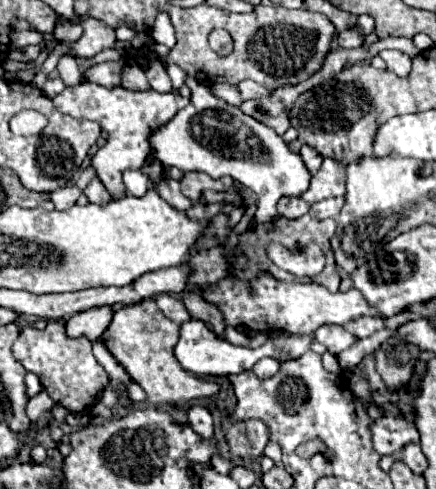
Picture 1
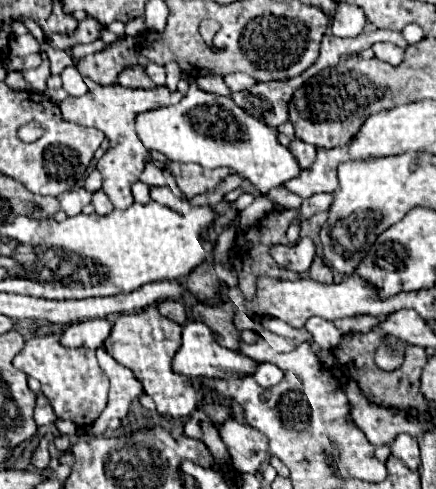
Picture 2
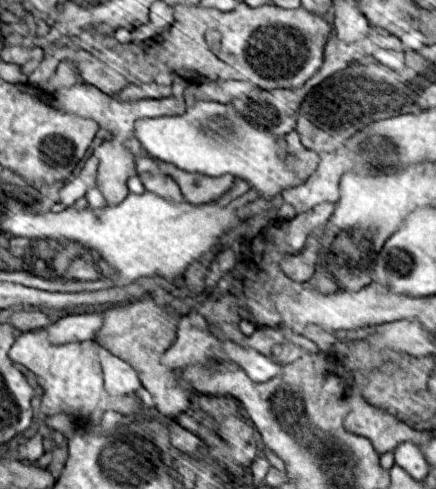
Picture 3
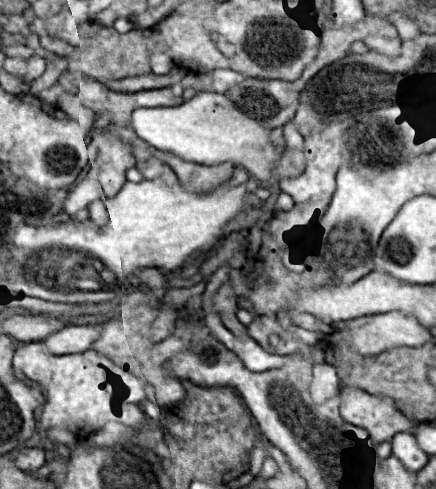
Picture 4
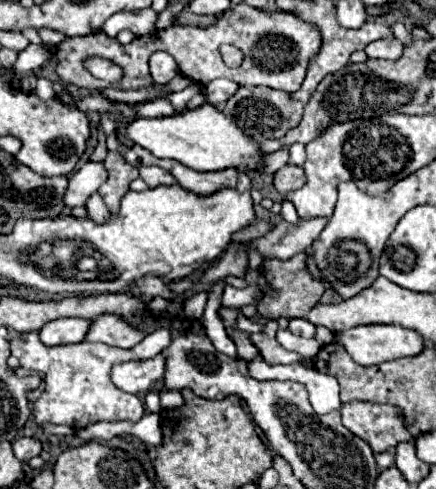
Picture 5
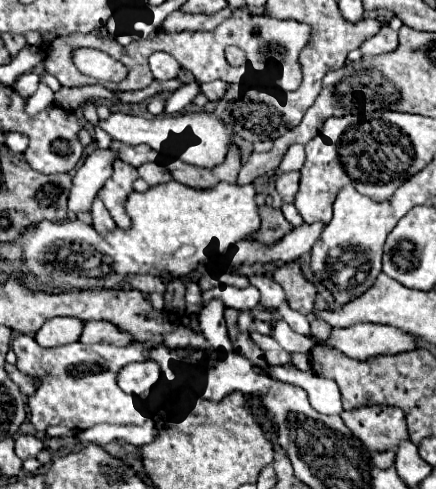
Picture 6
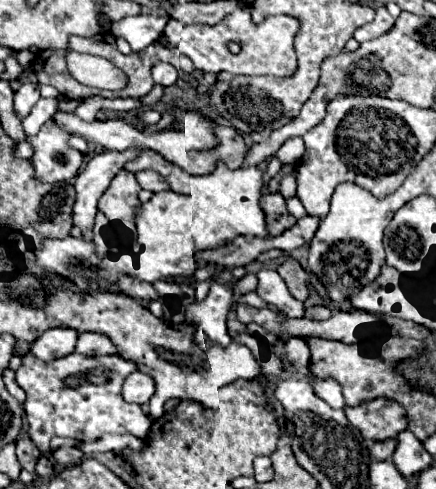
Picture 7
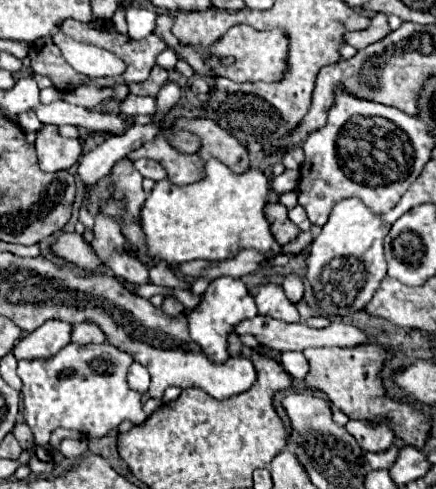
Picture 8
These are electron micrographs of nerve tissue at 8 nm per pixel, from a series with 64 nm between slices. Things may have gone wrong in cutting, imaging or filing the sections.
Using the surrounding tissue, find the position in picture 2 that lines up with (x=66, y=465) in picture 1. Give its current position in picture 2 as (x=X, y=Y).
(x=71, y=473)

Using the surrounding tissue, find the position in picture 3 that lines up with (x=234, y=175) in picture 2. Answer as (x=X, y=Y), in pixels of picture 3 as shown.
(x=239, y=183)

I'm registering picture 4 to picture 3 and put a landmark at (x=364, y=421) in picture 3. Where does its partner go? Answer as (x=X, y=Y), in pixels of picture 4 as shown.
(x=362, y=411)

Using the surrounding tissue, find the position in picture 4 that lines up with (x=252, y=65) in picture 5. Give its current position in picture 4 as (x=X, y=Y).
(x=250, y=55)

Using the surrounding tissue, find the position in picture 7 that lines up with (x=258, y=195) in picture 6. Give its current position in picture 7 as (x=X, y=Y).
(x=258, y=185)

